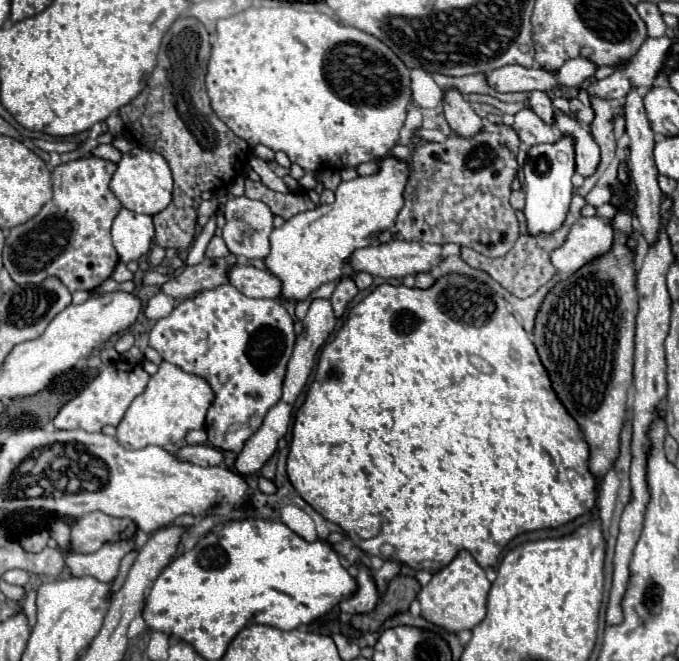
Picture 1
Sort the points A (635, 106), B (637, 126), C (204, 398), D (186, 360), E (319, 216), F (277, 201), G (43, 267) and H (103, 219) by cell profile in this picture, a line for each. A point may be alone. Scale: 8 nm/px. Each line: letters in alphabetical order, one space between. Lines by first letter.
A B
C
D
E
F
G H

